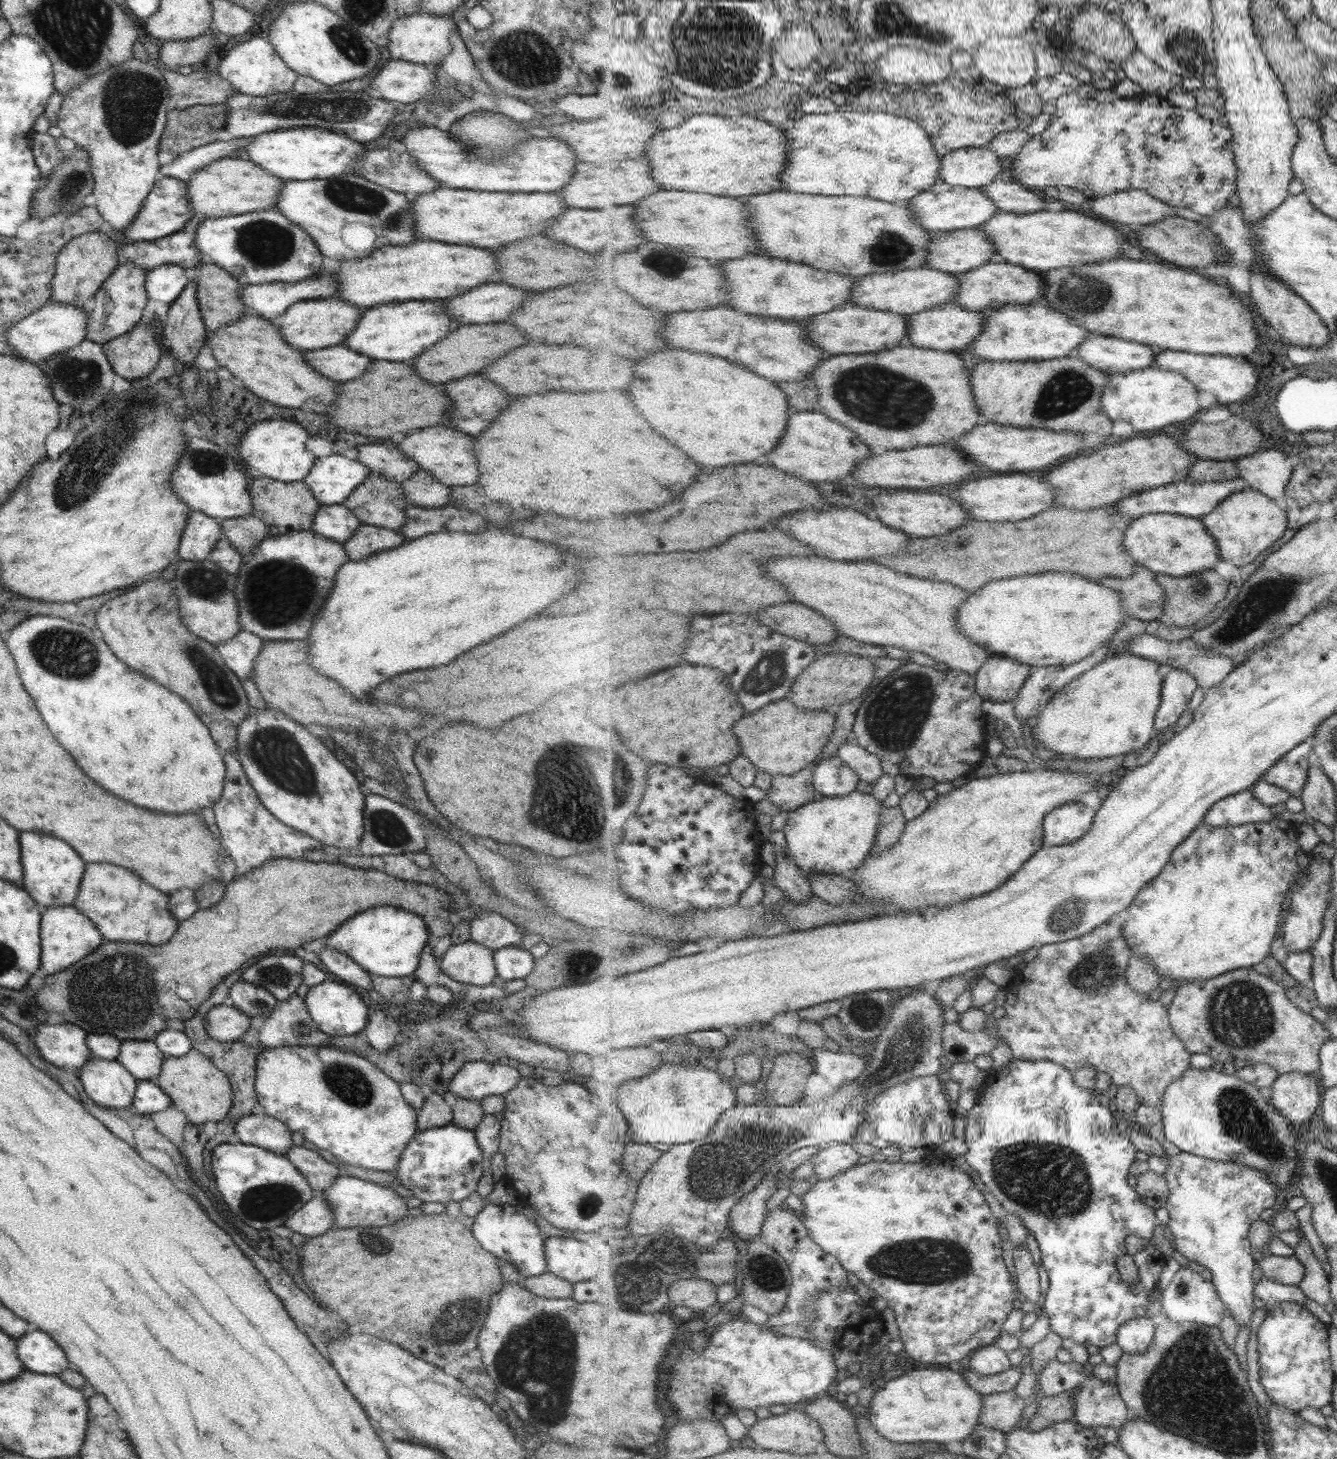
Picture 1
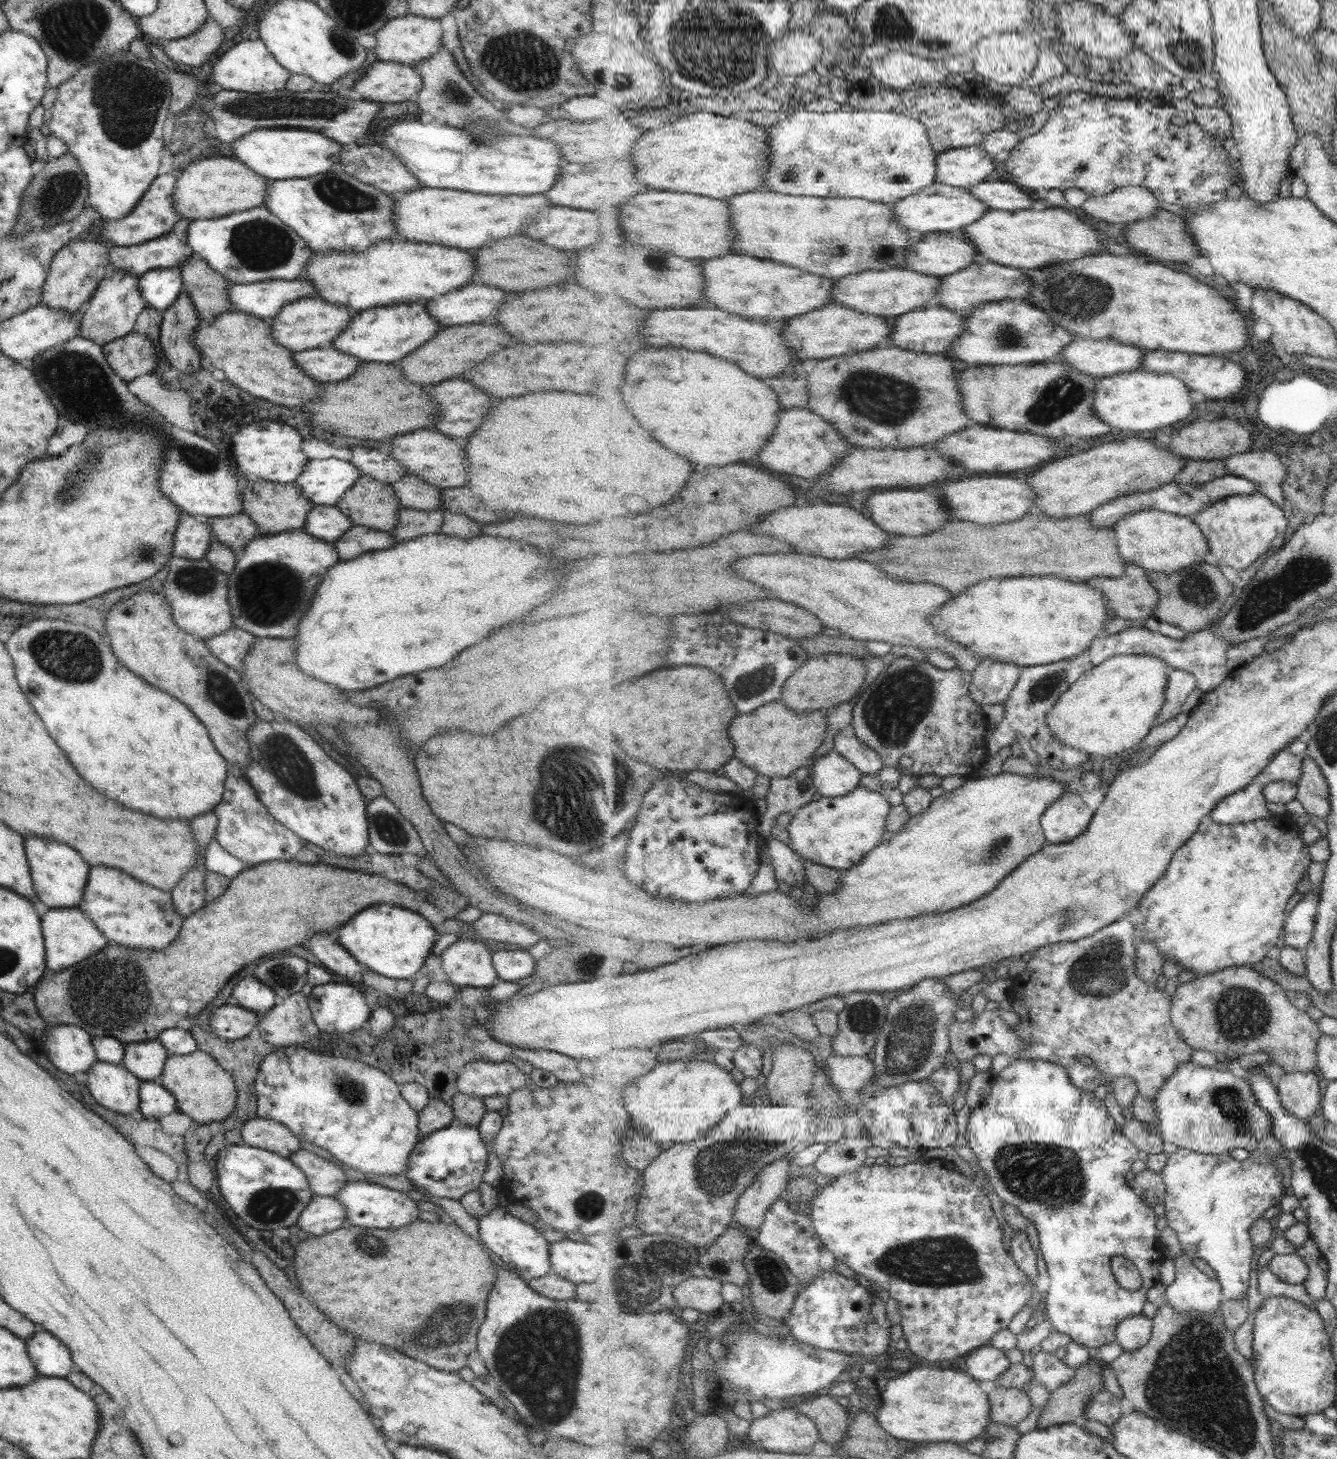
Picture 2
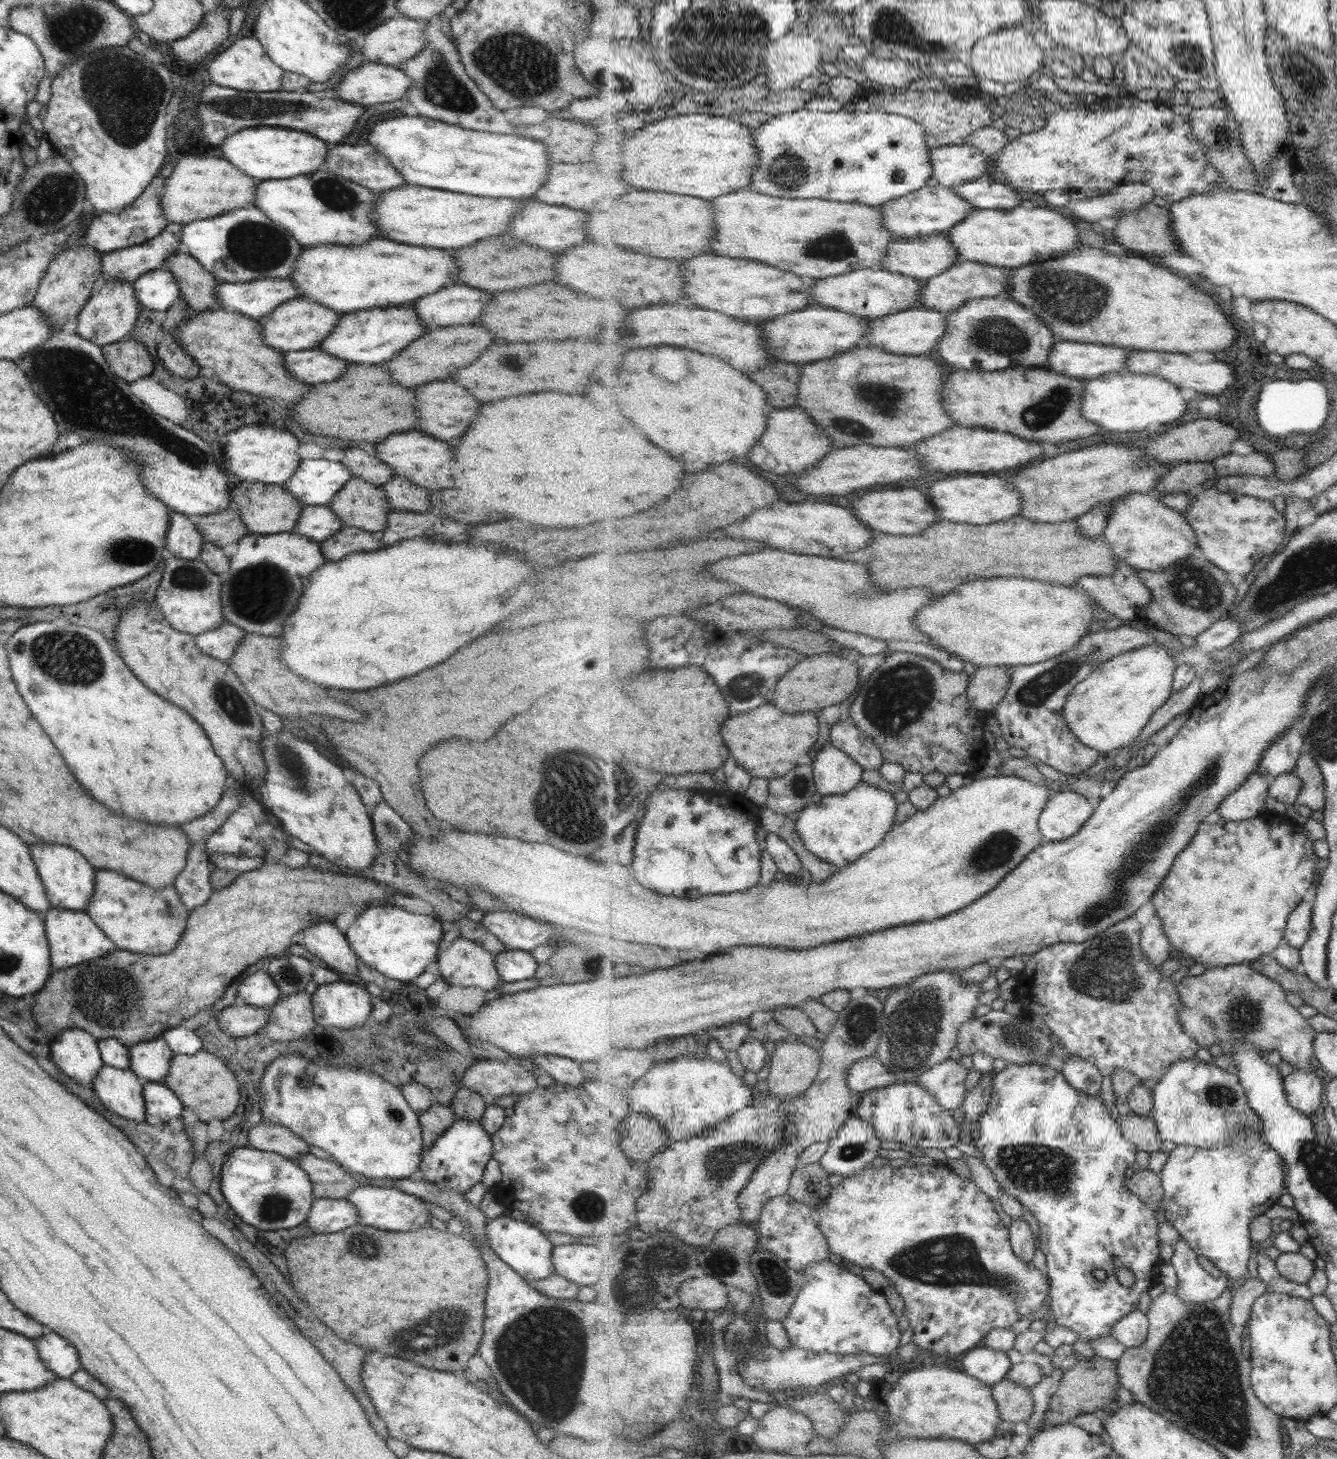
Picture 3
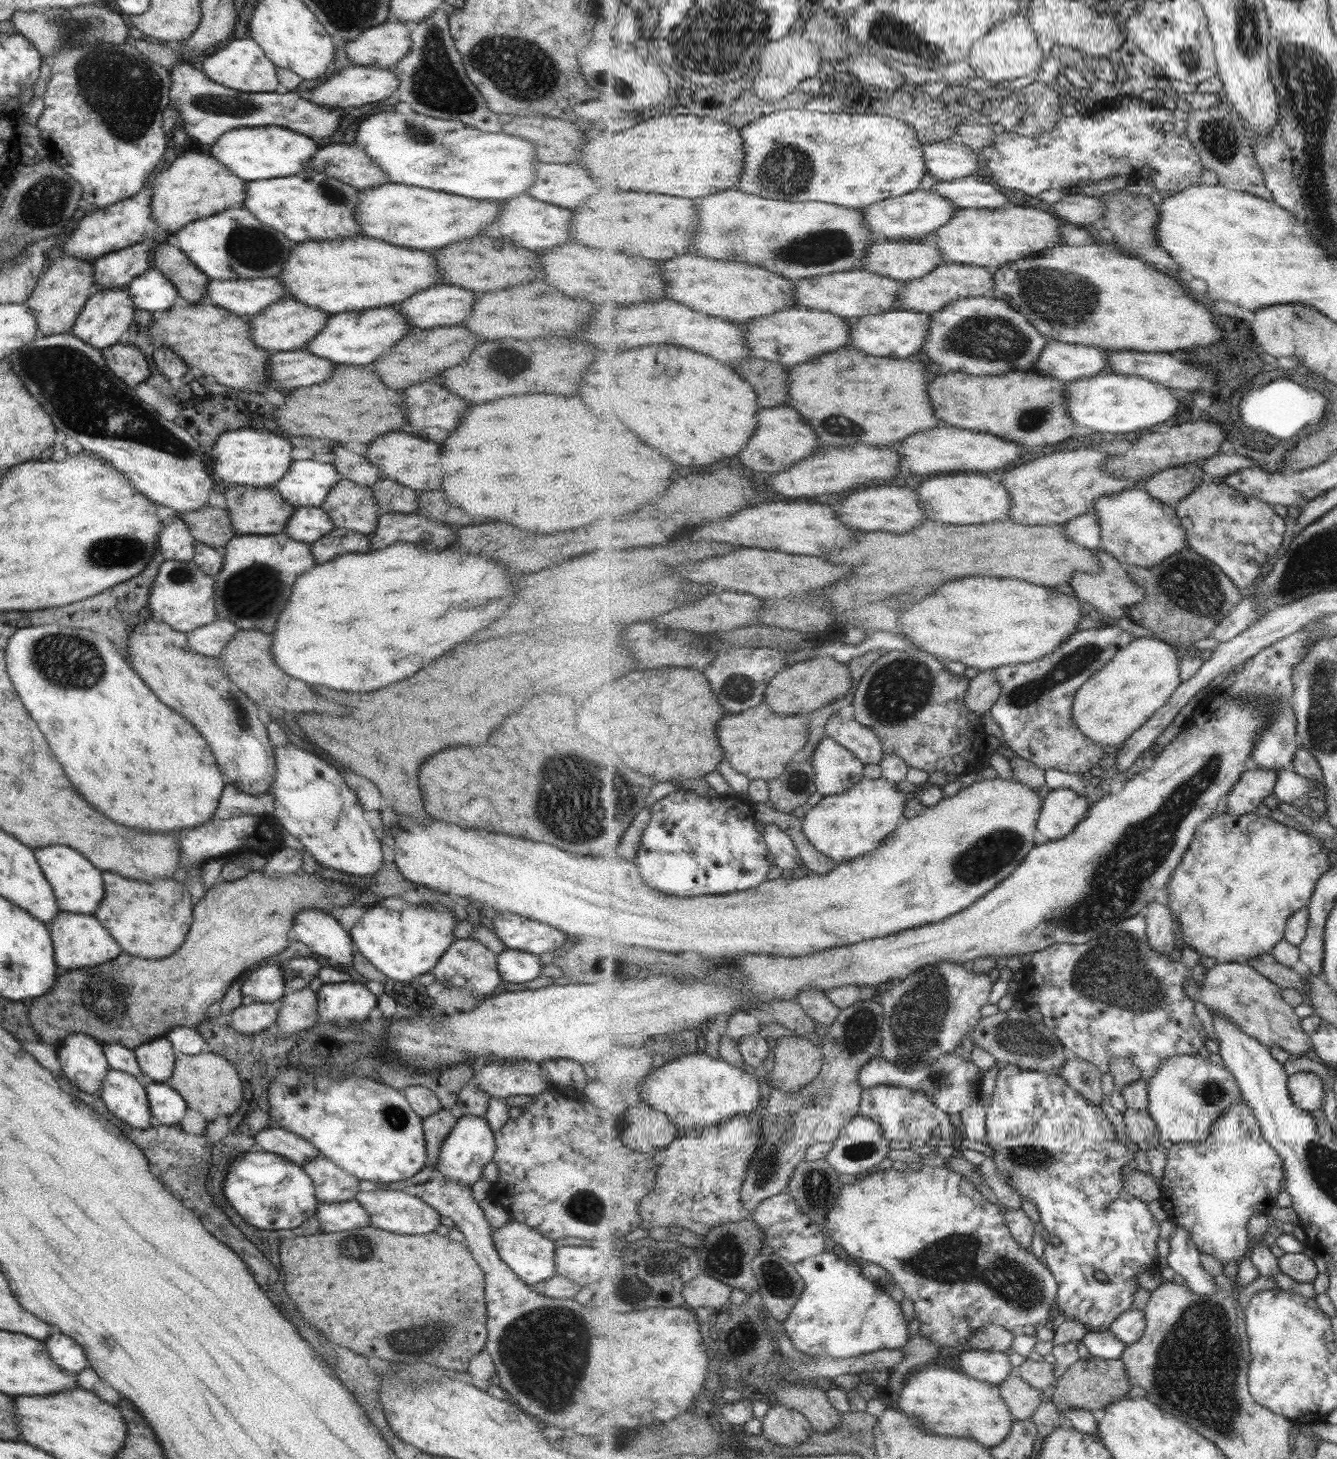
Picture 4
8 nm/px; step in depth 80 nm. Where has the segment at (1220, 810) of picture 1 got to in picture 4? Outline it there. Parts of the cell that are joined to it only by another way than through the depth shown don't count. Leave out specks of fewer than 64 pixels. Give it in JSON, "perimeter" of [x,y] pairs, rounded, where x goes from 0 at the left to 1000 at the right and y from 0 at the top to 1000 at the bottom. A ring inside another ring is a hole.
{"perimeter":[[[932,528],[918,544],[917,557],[924,559],[940,557],[945,548],[953,543],[957,529],[958,528]]]}

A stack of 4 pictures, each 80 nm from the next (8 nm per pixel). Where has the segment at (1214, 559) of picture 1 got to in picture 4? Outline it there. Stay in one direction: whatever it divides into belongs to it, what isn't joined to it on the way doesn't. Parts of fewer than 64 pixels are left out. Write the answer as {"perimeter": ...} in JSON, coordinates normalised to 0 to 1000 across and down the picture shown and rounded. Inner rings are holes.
{"perimeter":[[[853,333],[840,337],[827,339],[819,345],[824,366],[823,376],[830,378],[842,388],[861,389],[884,377],[887,377],[889,367],[879,347],[861,340]]]}

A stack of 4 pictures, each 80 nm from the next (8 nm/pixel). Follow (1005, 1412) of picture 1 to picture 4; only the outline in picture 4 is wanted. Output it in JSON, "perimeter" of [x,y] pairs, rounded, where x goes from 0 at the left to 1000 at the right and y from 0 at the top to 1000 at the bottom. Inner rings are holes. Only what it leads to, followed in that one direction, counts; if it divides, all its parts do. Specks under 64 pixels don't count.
{"perimeter":[[[761,942],[755,942],[749,949],[749,959],[755,965],[758,973],[771,973],[779,961],[779,953],[764,944]]]}

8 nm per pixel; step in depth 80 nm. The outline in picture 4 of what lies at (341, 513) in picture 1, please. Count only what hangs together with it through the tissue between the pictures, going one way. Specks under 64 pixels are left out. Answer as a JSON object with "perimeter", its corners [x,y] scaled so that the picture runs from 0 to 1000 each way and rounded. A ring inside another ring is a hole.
{"perimeter":[[[221,347],[212,365],[219,370],[233,374],[250,361],[249,357],[240,347]]]}

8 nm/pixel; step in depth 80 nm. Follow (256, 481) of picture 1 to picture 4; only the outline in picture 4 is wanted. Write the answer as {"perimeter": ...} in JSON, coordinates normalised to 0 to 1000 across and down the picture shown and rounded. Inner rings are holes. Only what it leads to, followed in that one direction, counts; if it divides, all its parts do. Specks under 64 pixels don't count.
{"perimeter":[[[176,332],[169,335],[168,341],[170,346],[168,349],[171,350],[174,361],[177,367],[210,365],[214,362],[221,349],[221,347],[212,343],[206,334]]]}

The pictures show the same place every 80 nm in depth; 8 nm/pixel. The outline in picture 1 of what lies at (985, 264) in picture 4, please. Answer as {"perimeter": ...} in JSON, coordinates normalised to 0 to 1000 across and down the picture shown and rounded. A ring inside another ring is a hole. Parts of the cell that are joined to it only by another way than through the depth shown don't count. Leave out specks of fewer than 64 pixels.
{"perimeter":[[[782,143],[773,146],[756,146],[746,144],[746,147],[732,157],[735,157],[745,167],[746,176],[748,176],[747,178],[750,180],[760,181],[770,186],[779,187],[788,186],[790,184],[810,182],[835,178],[840,175],[840,169],[843,167],[835,156],[823,152],[820,149],[812,148],[809,145],[796,143]]]}

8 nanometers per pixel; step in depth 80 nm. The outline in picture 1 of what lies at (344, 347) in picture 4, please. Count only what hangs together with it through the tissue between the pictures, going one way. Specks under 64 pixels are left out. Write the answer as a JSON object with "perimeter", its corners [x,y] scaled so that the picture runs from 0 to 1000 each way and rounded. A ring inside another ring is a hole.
{"perimeter":[[[308,206],[286,208],[273,212],[266,222],[266,226],[255,236],[258,236],[277,247],[289,247],[303,249],[311,245],[313,241],[319,240],[332,232],[342,223],[342,221],[332,213],[330,206]]]}

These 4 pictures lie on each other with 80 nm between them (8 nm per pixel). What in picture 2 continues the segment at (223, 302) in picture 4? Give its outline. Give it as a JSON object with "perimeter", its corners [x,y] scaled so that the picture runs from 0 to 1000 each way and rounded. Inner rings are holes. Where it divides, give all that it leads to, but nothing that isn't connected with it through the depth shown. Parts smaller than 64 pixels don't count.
{"perimeter":[[[225,191],[173,195],[171,197],[171,205],[174,208],[172,214],[182,214],[199,220],[204,218],[214,208],[236,202],[236,197]]]}

